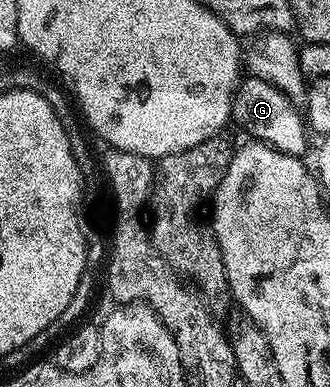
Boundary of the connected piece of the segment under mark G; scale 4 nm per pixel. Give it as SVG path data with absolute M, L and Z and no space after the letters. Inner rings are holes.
M252 77L242 78L237 85L237 91L233 95L234 124L238 123L246 131L250 140L265 143L277 151L288 155L304 156L305 135L307 136L307 123L302 112L297 112L298 104L287 98L279 89L262 79Z

